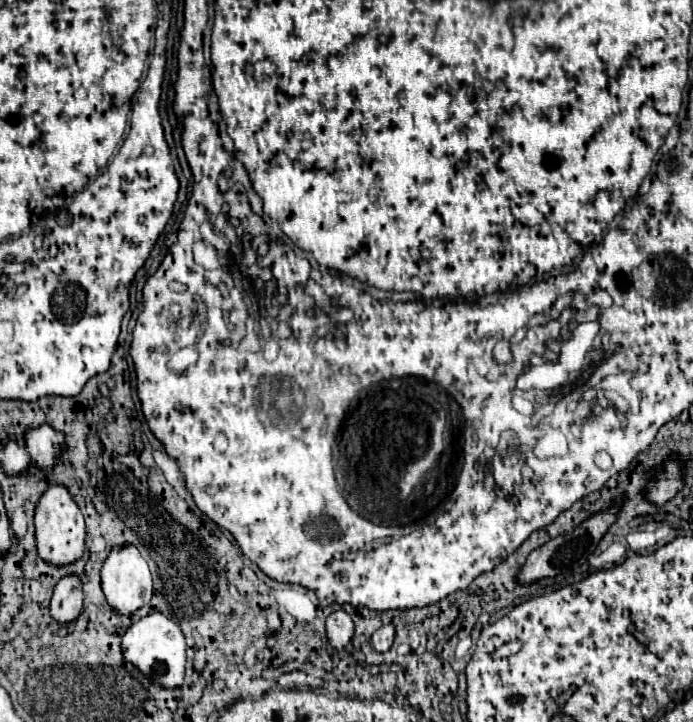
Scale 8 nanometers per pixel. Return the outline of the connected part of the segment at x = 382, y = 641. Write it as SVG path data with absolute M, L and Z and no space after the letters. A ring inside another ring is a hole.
M391 624L381 626L371 638L371 644L377 652L387 652L393 646L393 642L395 642L395 628Z

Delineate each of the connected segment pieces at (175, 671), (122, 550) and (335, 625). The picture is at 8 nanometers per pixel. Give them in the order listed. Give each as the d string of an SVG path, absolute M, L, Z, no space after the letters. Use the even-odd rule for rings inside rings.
M161 612L147 614L133 622L121 640L121 650L125 660L135 664L155 686L179 688L185 674L185 636L181 628L165 618Z
M119 546L113 548L109 558L105 560L101 568L101 590L105 594L107 604L117 612L117 614L131 614L145 604L149 604L151 594L153 594L153 580L147 562L141 558L139 550L135 546Z
M335 610L327 618L327 638L329 638L329 644L335 646L337 650L345 648L351 642L353 630L355 630L355 624L345 610Z

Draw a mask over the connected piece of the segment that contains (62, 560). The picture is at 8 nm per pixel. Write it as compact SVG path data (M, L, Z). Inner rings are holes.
M49 486L49 490L41 496L35 508L35 538L37 538L37 554L51 566L69 566L79 560L85 552L85 520L63 486Z

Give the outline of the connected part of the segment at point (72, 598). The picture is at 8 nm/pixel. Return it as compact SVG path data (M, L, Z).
M65 576L55 586L49 614L59 624L69 624L77 620L83 606L83 586L77 576Z

